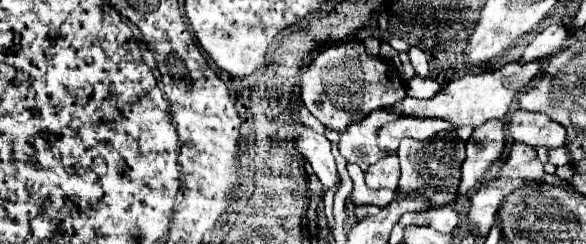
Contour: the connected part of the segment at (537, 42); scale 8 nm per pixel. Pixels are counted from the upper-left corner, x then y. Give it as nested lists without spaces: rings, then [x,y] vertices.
[[[552,24],[552,26],[548,26],[548,28],[544,28],[544,30],[532,40],[532,44],[528,44],[522,60],[544,60],[544,58],[556,54],[556,52],[562,48],[562,44],[566,42],[568,34],[570,34],[570,32],[568,32],[566,26],[562,26],[562,24]]]

